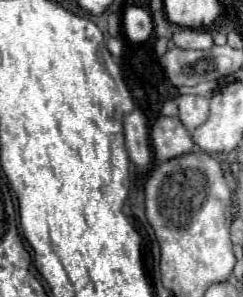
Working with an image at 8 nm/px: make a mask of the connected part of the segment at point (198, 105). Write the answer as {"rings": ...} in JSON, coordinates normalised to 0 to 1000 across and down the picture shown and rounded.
{"rings":[[[741,323],[733,330],[733,397],[790,444],[856,397],[856,337],[831,323]]]}

